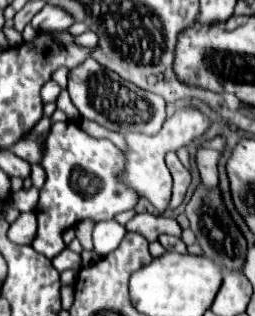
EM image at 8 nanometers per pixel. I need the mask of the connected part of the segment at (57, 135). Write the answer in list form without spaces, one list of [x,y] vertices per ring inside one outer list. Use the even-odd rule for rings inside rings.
[[[56,122],[52,124],[40,166],[46,172],[46,182],[40,190],[38,200],[38,232],[32,240],[32,248],[46,258],[58,256],[64,250],[62,232],[66,228],[76,226],[82,220],[112,220],[116,214],[124,210],[132,210],[138,202],[138,194],[134,188],[124,184],[120,176],[126,168],[126,156],[106,138],[88,136],[74,122]]]

